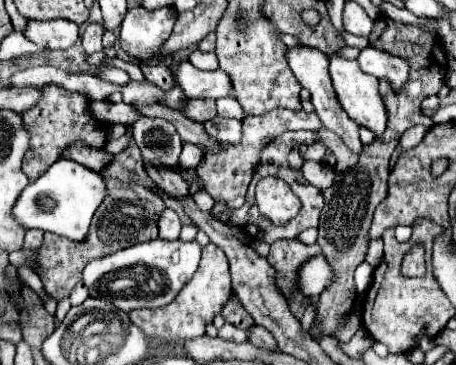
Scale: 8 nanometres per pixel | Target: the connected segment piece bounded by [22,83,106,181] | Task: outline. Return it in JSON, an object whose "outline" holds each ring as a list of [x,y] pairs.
{"outline":[[[48,83],[42,87],[42,97],[38,103],[22,113],[22,125],[30,135],[30,149],[22,159],[22,169],[30,181],[36,181],[48,167],[62,155],[62,151],[74,141],[86,141],[90,147],[102,149],[106,145],[106,125],[90,115],[90,99],[82,93],[66,91],[60,85]]]}

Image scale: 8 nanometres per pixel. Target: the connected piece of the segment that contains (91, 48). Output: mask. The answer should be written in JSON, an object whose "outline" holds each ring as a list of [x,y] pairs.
{"outline":[[[100,23],[86,25],[86,31],[82,33],[82,47],[88,55],[102,51],[102,33],[104,33],[104,27]]]}

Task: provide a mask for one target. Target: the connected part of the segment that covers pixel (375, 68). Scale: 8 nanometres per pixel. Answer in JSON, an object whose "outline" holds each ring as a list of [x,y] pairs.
{"outline":[[[366,47],[360,51],[358,63],[364,73],[374,75],[376,79],[386,79],[390,87],[394,87],[392,91],[400,91],[406,85],[410,75],[410,65],[406,59],[372,47]]]}

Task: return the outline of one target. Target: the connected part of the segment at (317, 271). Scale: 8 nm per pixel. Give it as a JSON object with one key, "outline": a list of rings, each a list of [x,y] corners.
{"outline":[[[314,255],[314,259],[308,259],[298,269],[298,291],[308,297],[318,297],[332,279],[330,265],[322,255]]]}

